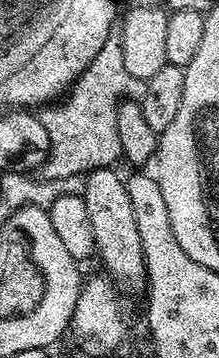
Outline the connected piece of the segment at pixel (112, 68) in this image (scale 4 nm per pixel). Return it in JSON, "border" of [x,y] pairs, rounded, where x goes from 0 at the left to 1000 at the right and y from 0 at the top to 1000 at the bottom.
{"border":[[[530,56],[461,140],[379,207],[315,246],[292,279],[228,288],[183,310],[224,391],[224,436],[169,475],[192,503],[393,489],[443,469],[530,461],[557,439],[530,332],[562,277],[639,265],[658,226],[607,221],[562,176],[562,67]]]}

